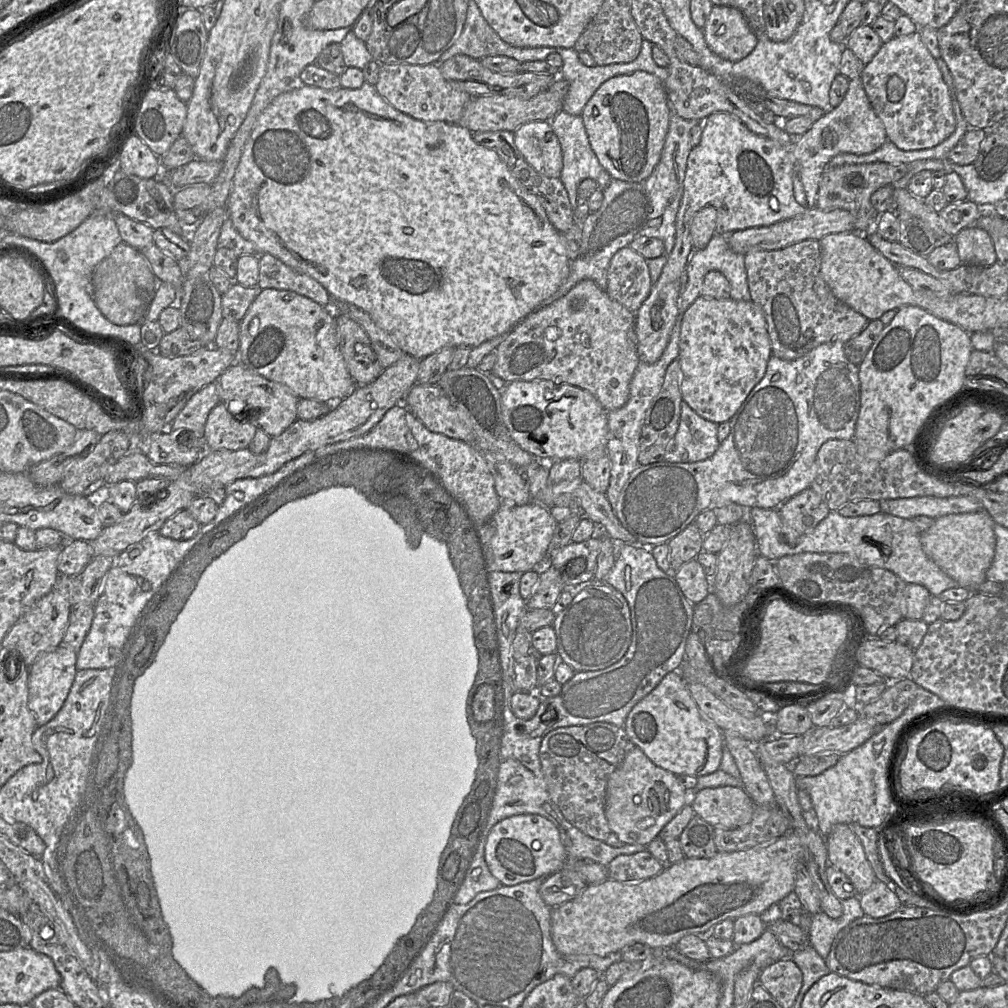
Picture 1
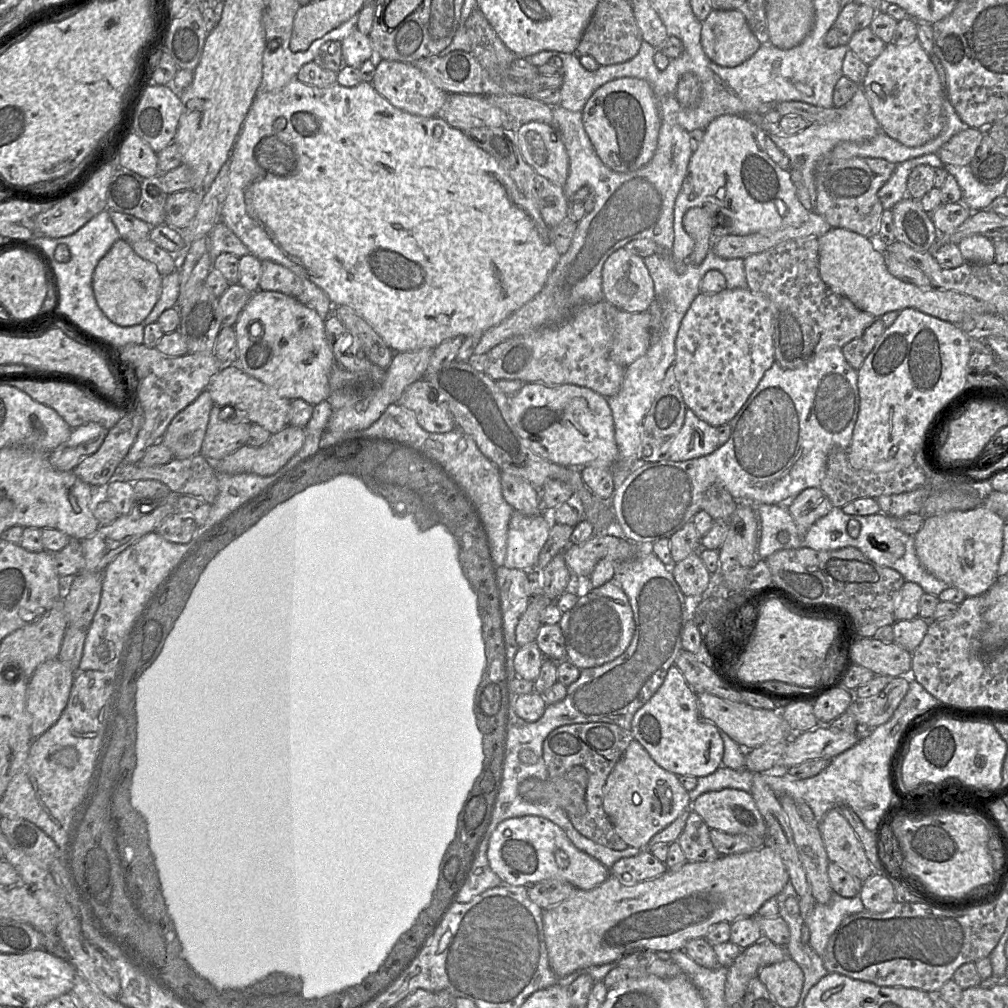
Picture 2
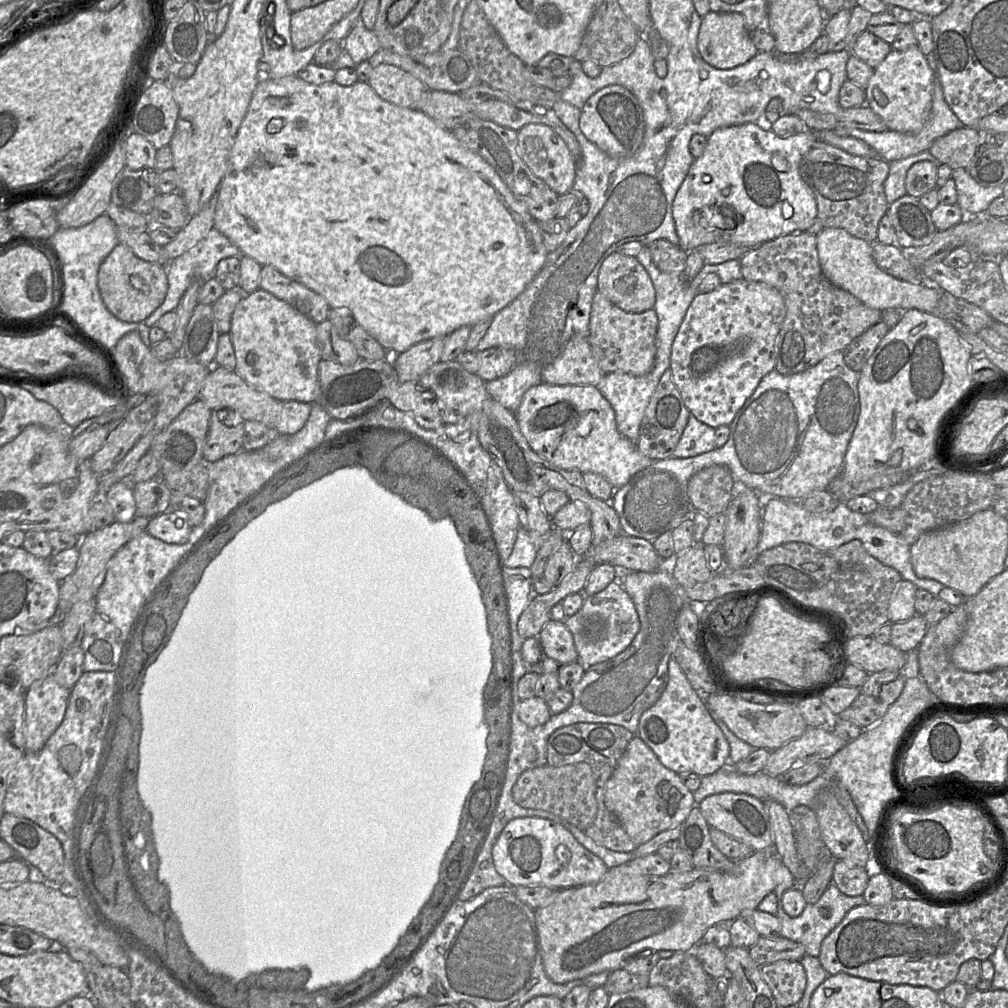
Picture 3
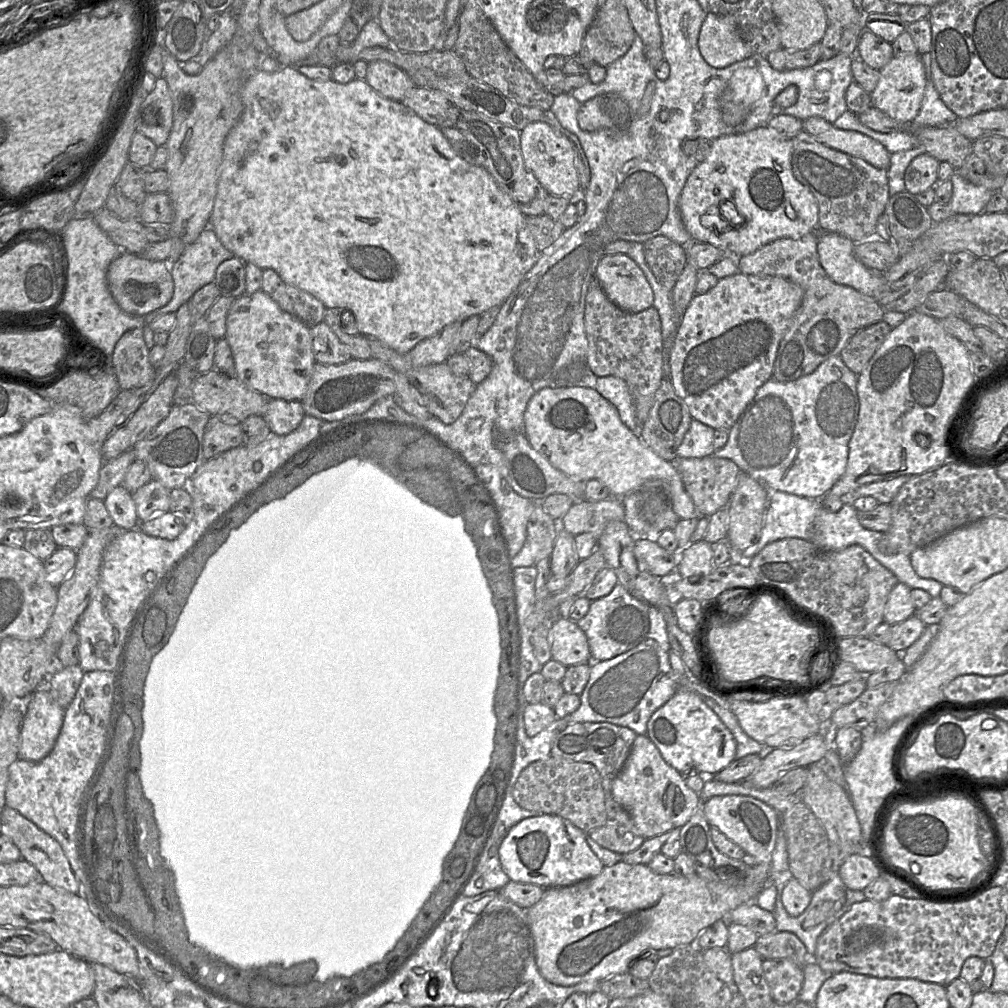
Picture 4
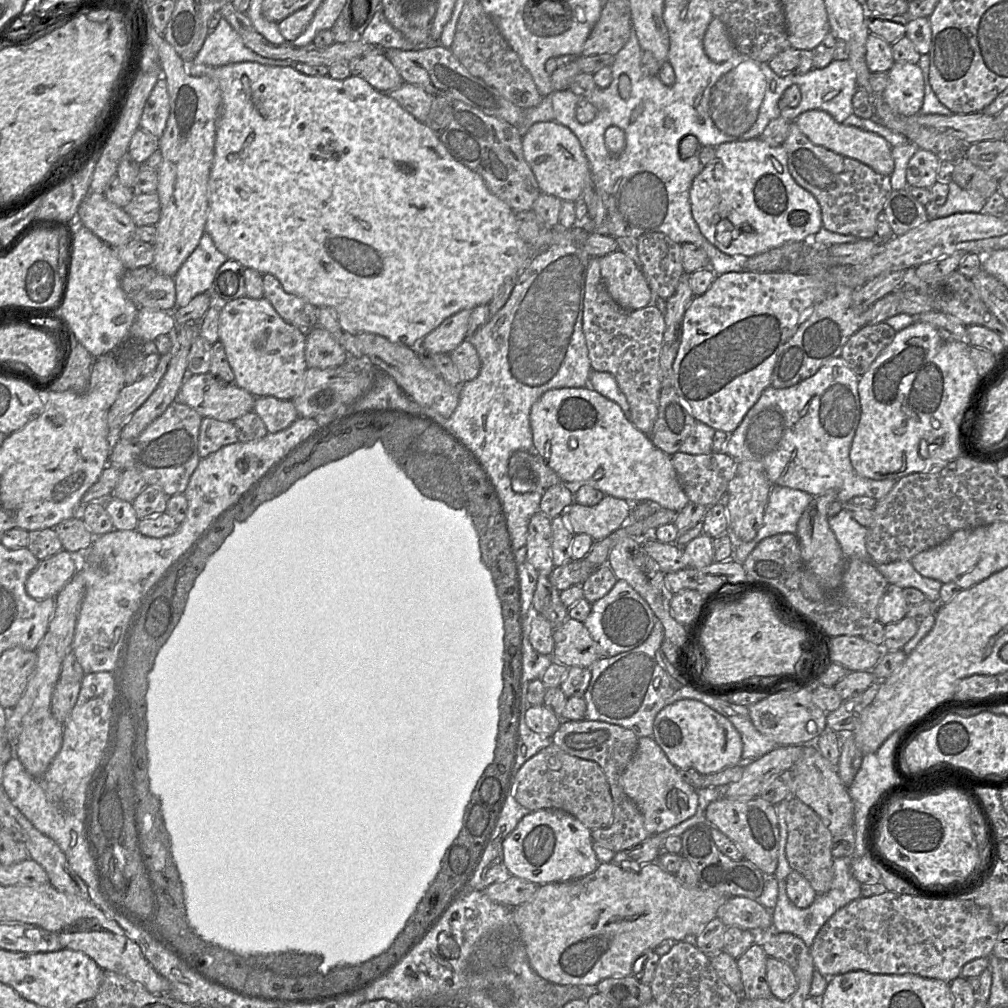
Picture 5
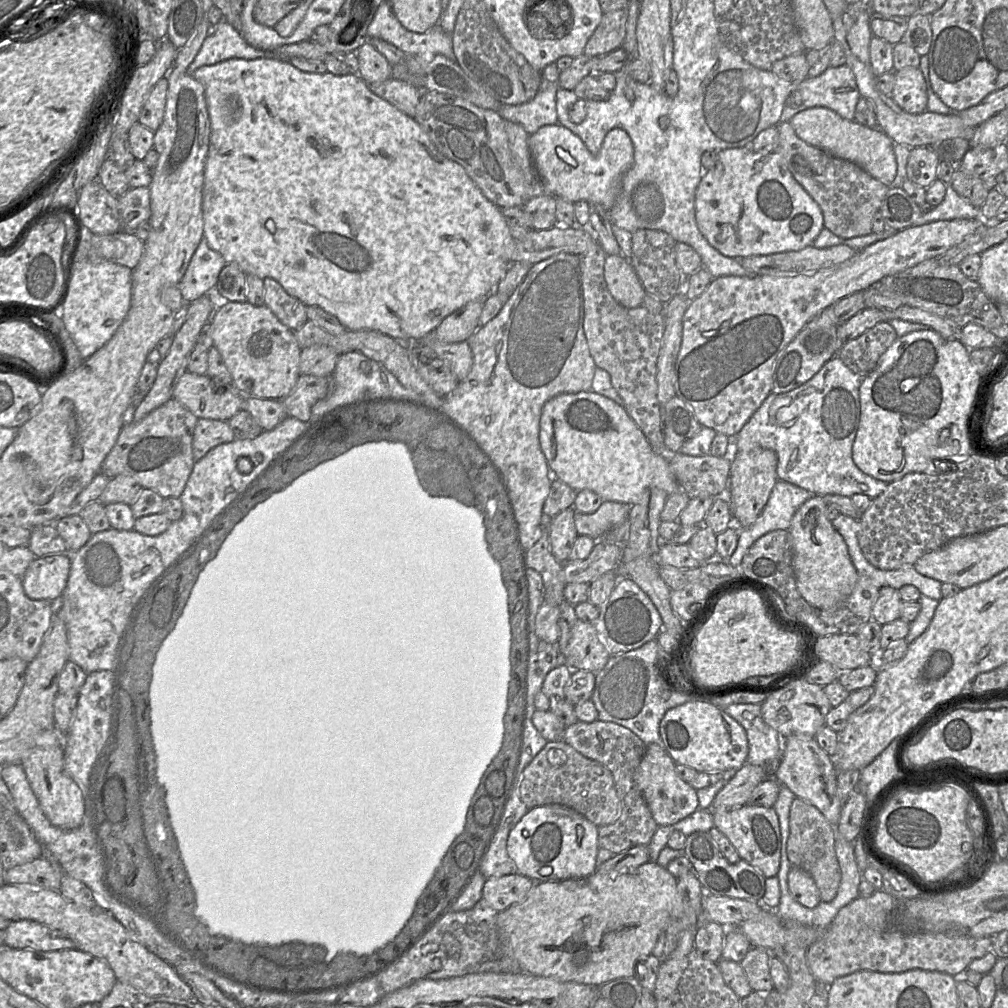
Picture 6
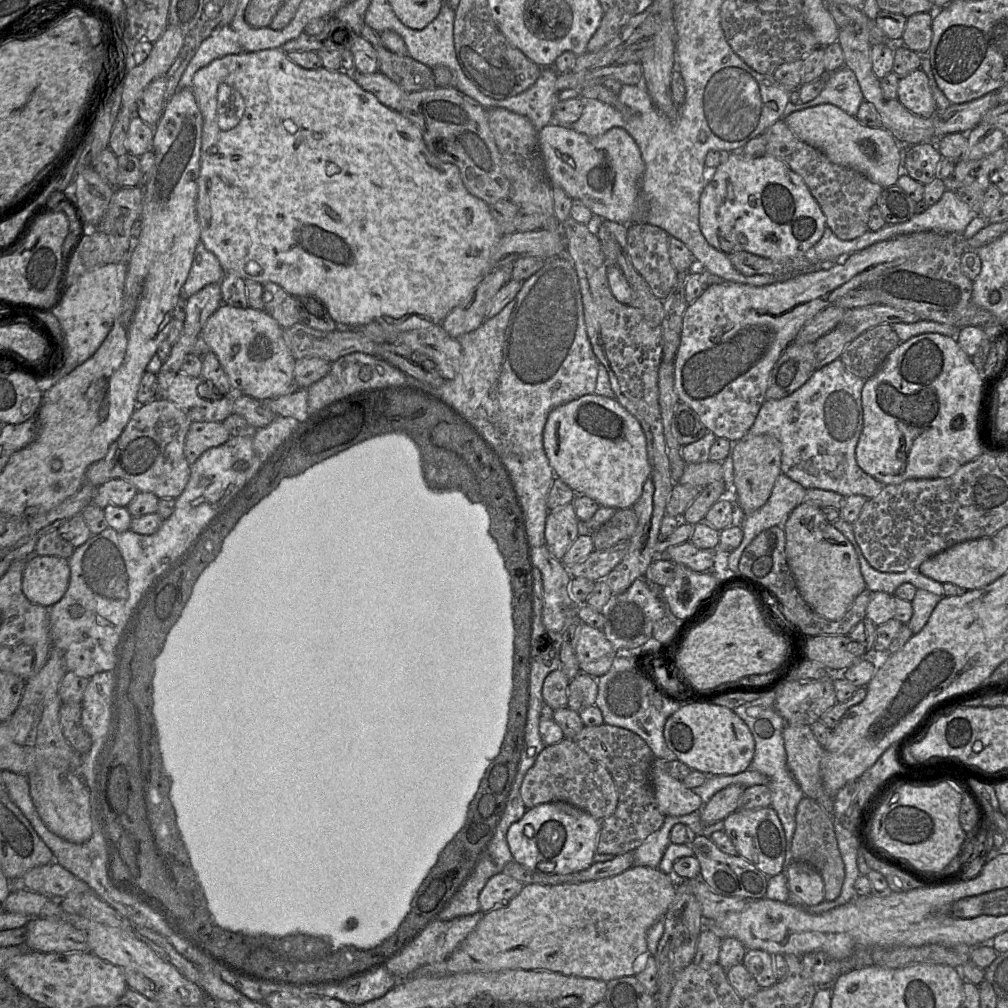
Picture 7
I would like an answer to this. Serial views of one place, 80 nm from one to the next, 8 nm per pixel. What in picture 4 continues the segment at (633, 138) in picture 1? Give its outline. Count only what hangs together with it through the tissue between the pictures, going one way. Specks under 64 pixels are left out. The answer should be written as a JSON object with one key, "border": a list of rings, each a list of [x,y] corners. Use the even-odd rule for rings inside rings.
{"border":[[[617,93],[598,95],[580,105],[578,123],[582,130],[626,130],[632,121],[626,101]]]}

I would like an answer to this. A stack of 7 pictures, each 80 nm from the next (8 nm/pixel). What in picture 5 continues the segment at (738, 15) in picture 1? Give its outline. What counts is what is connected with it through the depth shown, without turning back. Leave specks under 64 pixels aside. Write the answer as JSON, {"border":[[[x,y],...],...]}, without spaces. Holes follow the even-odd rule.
{"border":[[[717,17],[711,20],[706,30],[703,46],[708,57],[716,63],[726,62],[739,53],[729,36],[727,27]]]}

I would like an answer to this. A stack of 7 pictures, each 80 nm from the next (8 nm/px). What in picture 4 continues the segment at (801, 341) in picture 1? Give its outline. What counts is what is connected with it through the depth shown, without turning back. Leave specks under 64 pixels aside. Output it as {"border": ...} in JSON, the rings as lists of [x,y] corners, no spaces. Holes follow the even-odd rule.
{"border":[[[816,232],[808,233],[801,238],[782,238],[764,245],[755,252],[737,258],[741,273],[757,276],[778,276],[796,283],[803,290],[803,299],[792,318],[792,322],[782,338],[774,362],[773,379],[779,382],[790,382],[811,374],[827,359],[837,356],[847,342],[862,329],[882,321],[884,310],[872,297],[857,290],[835,283],[825,272],[818,257],[818,236]]]}

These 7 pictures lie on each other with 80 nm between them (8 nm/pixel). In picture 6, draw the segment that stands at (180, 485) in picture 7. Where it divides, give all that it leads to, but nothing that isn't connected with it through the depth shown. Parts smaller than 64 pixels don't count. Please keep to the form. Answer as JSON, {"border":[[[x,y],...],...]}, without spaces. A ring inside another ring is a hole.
{"border":[[[171,398],[139,422],[123,425],[99,473],[110,479],[118,475],[129,475],[142,488],[151,489],[164,499],[179,497],[195,464],[192,440],[197,421],[198,418],[190,410]]]}

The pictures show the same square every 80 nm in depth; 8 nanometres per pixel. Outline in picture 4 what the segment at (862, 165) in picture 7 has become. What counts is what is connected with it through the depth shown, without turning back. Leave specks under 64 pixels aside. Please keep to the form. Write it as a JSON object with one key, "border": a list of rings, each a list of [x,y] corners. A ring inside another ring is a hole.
{"border":[[[820,117],[804,120],[803,131],[830,148],[861,158],[876,168],[889,169],[891,154],[888,150],[860,132],[838,129]]]}

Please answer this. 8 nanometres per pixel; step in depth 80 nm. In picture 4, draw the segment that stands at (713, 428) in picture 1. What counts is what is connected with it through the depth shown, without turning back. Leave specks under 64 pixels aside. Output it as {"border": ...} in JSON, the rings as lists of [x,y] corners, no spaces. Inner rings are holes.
{"border":[[[692,419],[689,430],[677,449],[677,457],[702,458],[714,453],[713,439],[715,430]]]}

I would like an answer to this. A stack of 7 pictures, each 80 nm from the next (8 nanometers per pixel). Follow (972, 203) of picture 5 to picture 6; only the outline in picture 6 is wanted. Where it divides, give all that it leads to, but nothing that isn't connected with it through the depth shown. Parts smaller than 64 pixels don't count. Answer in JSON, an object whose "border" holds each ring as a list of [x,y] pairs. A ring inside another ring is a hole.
{"border":[[[952,185],[947,186],[944,200],[927,213],[918,218],[913,226],[922,226],[931,222],[954,219],[976,219],[980,217],[980,209],[960,197]]]}

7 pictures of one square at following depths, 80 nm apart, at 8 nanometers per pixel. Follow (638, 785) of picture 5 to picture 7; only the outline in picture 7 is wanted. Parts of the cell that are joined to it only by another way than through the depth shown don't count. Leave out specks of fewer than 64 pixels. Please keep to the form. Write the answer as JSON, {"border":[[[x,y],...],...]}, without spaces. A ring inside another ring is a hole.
{"border":[[[656,758],[651,771],[654,795],[660,812],[665,816],[684,816],[700,811],[704,805],[702,799],[667,772],[667,762],[672,761]]]}

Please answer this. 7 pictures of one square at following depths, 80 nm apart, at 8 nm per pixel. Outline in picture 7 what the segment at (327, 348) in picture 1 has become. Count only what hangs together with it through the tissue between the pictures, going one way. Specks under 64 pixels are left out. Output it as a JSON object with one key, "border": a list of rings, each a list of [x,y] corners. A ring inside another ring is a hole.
{"border":[[[222,303],[207,320],[201,336],[227,374],[234,395],[266,400],[285,394],[294,383],[296,360],[285,343],[283,328],[265,310]]]}

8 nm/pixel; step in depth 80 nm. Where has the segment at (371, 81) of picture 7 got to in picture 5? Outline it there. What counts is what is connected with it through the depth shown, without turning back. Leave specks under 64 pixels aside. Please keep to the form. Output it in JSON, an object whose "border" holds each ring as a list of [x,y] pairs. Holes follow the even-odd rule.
{"border":[[[404,83],[399,88],[385,94],[395,99],[420,122],[426,120],[435,97],[424,89],[410,83]]]}

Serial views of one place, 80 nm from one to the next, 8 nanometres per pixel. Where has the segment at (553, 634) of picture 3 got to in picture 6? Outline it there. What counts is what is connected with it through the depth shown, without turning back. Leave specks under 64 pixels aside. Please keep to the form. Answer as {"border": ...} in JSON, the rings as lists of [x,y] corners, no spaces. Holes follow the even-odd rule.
{"border":[[[578,619],[563,652],[563,662],[572,670],[598,673],[610,657],[610,653],[598,639],[594,625]]]}

